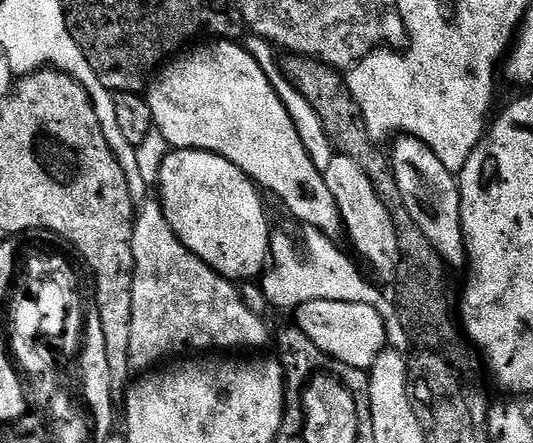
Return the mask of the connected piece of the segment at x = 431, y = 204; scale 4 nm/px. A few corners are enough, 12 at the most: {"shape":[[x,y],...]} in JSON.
{"shape":[[397,135],[397,195],[441,259],[463,255],[458,184],[422,141]]}

